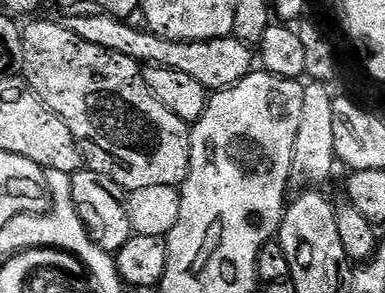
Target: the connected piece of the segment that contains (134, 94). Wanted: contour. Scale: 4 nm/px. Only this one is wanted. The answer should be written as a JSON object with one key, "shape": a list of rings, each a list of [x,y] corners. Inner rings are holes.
{"shape":[[[34,20],[27,28],[23,27],[21,29],[21,34],[22,62],[20,65],[20,76],[26,79],[25,87],[33,92],[34,95],[39,96],[65,122],[68,130],[72,132],[72,138],[78,144],[78,149],[82,152],[82,159],[89,171],[96,174],[104,174],[104,178],[112,178],[112,182],[116,182],[116,186],[120,186],[127,193],[144,190],[144,186],[172,186],[173,188],[178,188],[186,181],[188,166],[190,165],[191,125],[184,123],[180,118],[176,118],[176,114],[172,114],[172,110],[168,110],[168,106],[163,106],[154,97],[152,90],[148,90],[138,61],[128,58],[124,54],[116,54],[112,50],[104,50],[104,46],[96,46],[92,42],[84,42],[84,38],[77,36],[69,26],[62,25],[61,28],[60,25],[53,24],[50,20]]]}

